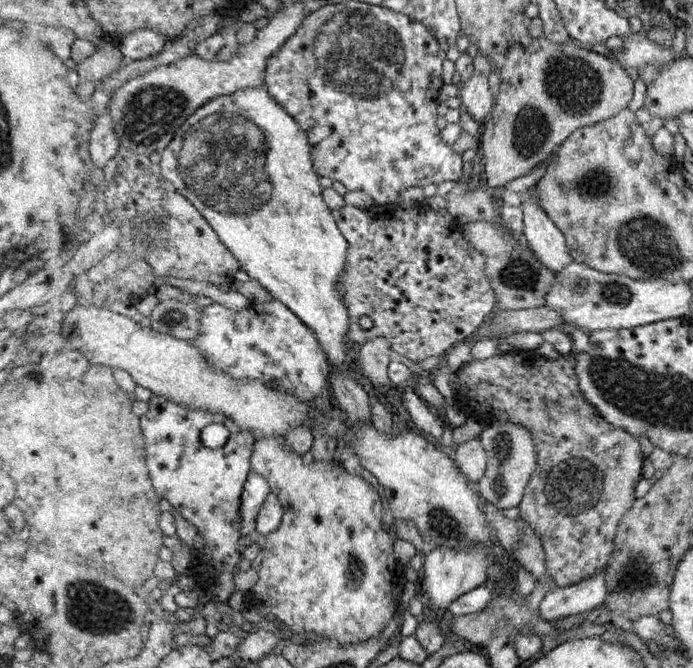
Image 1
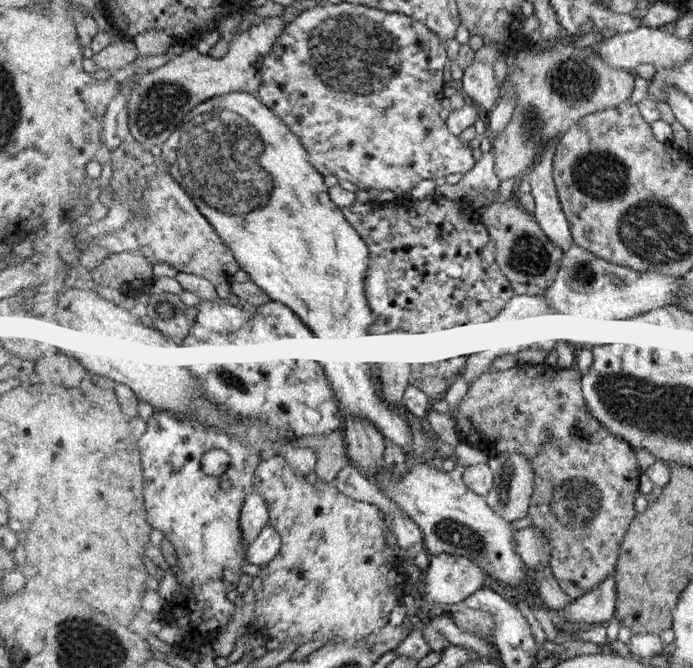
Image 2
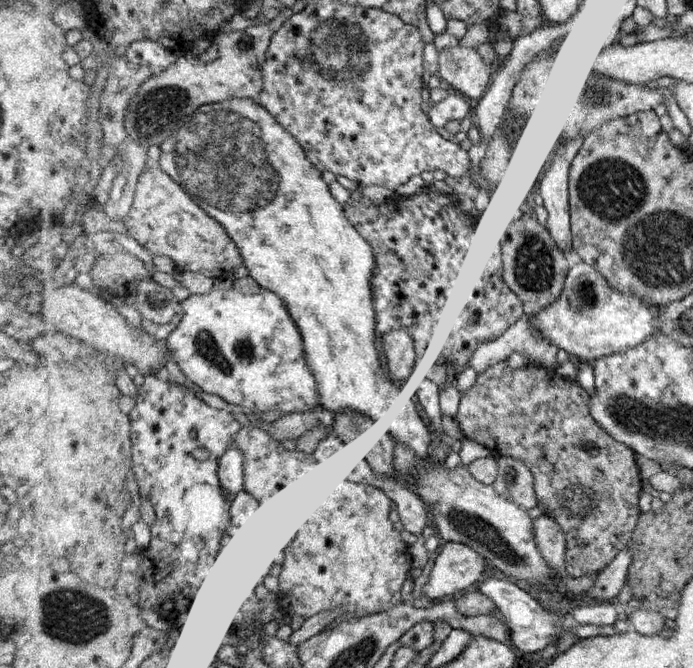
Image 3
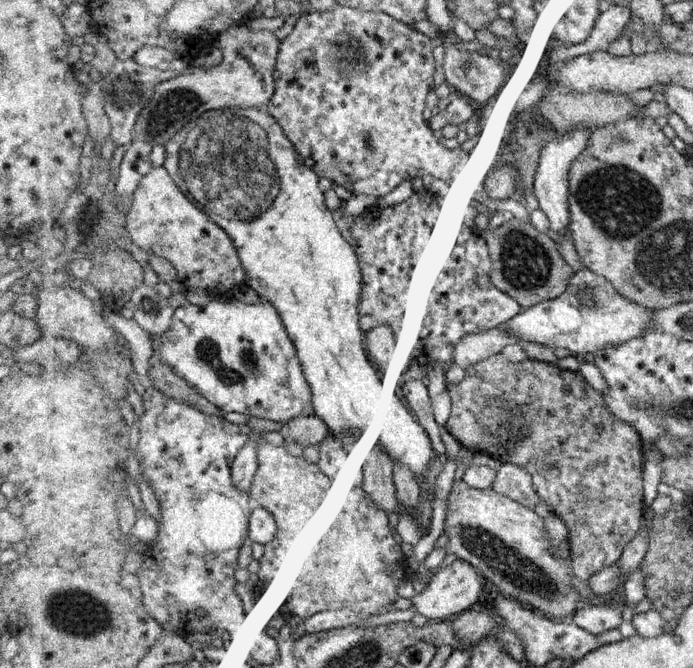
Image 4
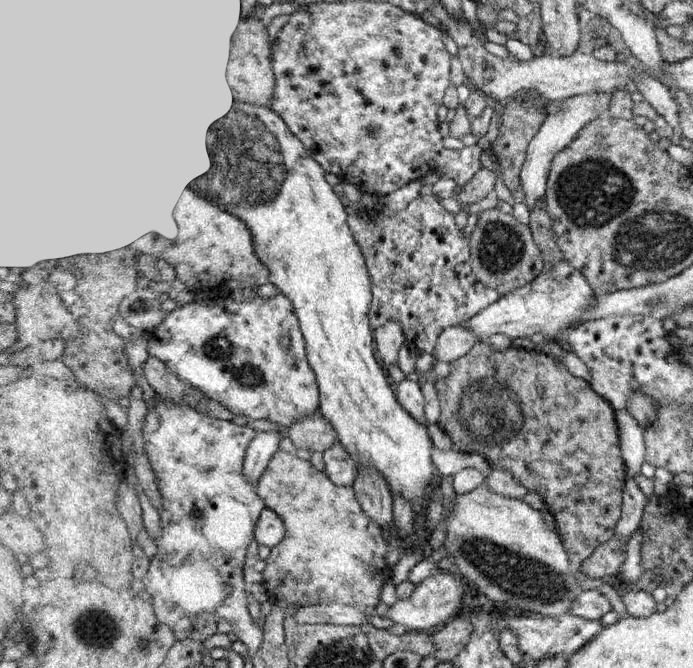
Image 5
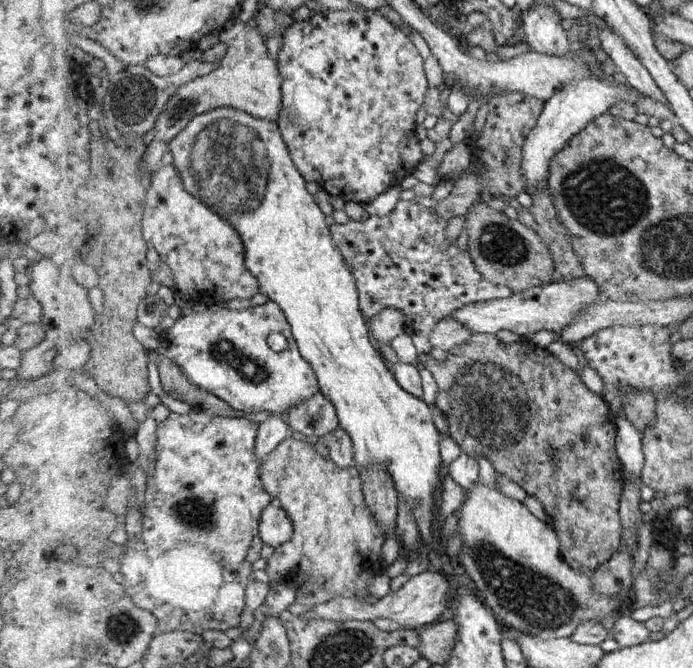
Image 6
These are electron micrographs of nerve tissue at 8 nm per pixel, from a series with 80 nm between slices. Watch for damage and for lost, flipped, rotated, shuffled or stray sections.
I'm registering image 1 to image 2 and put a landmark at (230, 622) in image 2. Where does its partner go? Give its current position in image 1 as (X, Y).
(238, 591)

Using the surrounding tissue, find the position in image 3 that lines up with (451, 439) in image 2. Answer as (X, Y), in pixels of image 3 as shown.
(459, 431)

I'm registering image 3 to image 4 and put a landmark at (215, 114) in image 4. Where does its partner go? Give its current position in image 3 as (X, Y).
(208, 111)

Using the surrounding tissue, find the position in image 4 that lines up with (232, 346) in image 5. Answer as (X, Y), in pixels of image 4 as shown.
(220, 346)

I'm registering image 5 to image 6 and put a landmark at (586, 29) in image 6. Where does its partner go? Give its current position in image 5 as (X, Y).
(596, 35)

